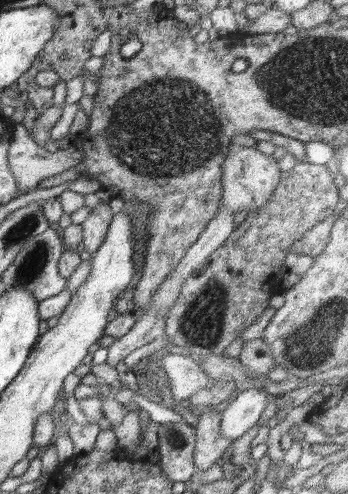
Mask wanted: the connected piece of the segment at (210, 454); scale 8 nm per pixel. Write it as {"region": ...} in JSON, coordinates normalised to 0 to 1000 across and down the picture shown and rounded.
{"region":[[[612,828],[583,838],[563,838],[566,897],[557,907],[557,939],[563,953],[595,951],[655,911],[667,891],[644,887],[632,874],[635,834]]]}

